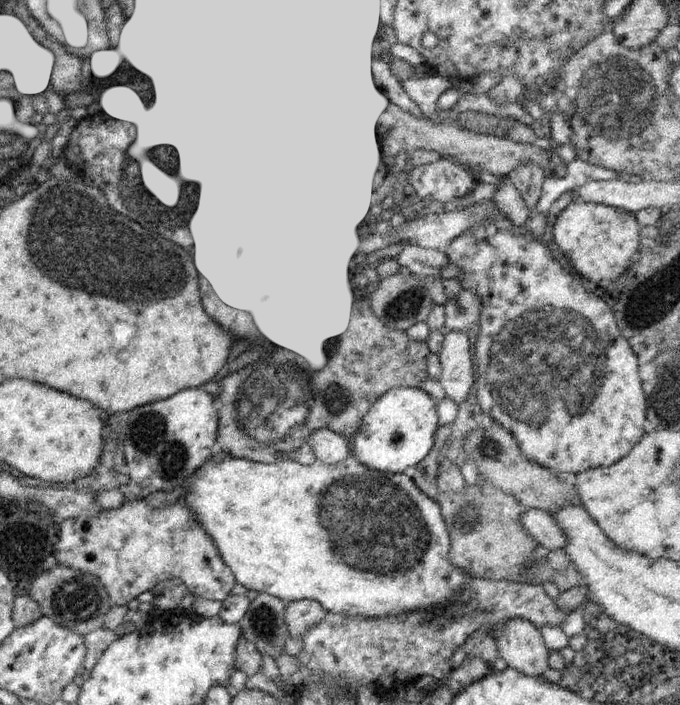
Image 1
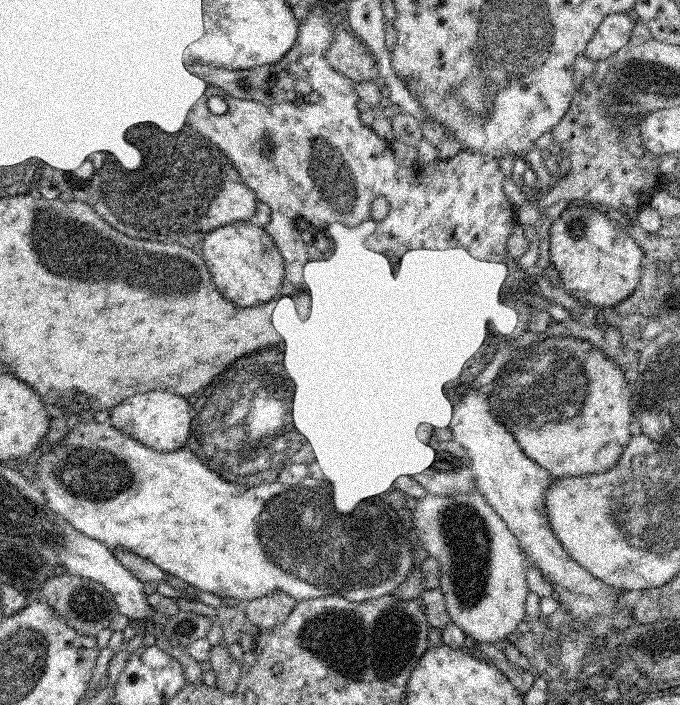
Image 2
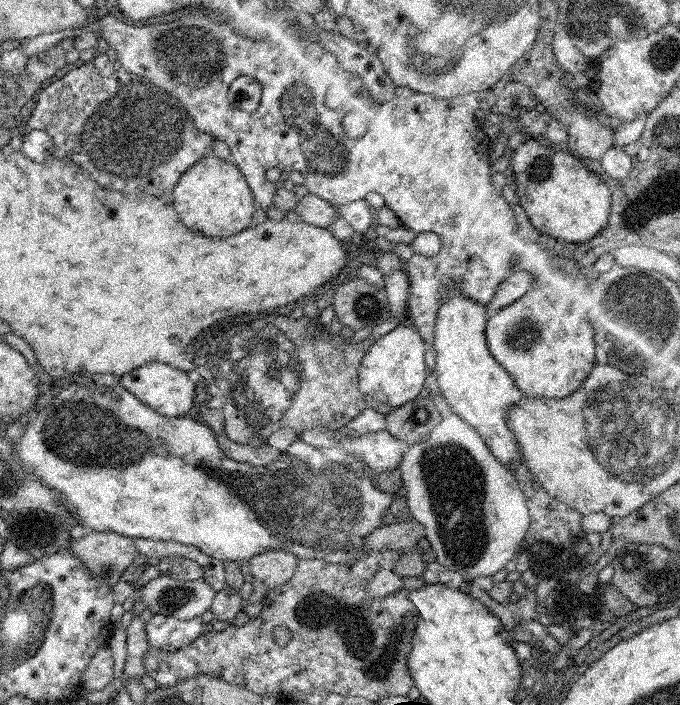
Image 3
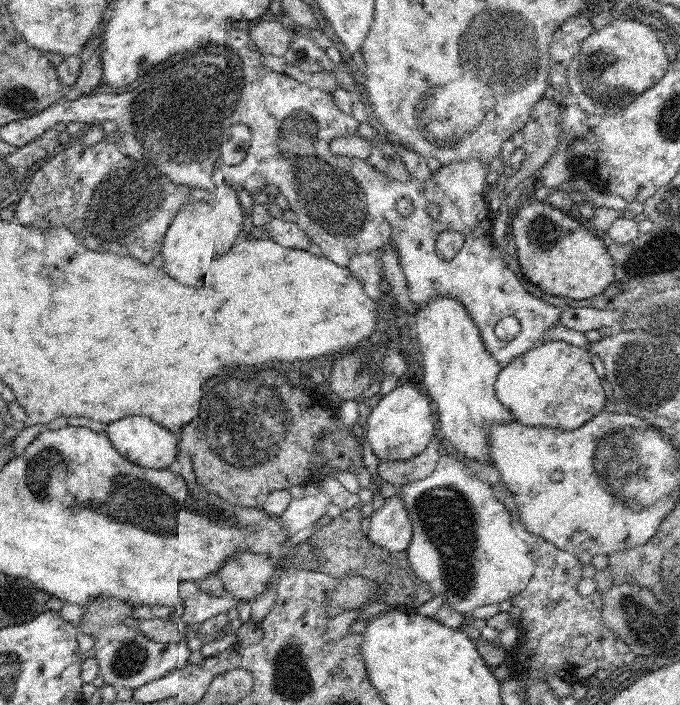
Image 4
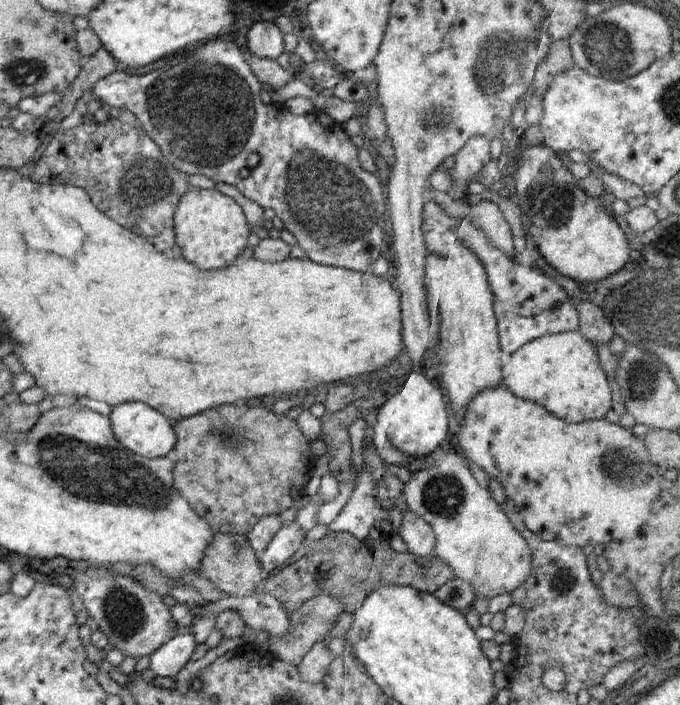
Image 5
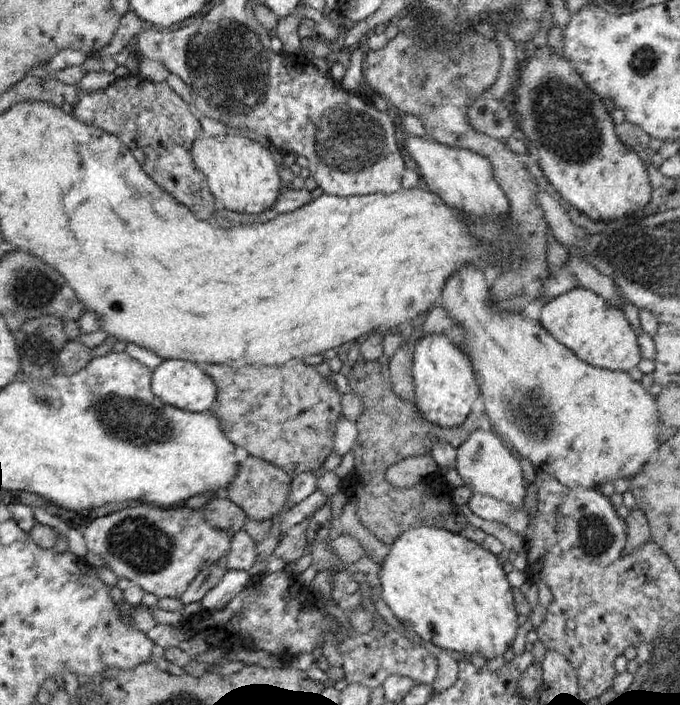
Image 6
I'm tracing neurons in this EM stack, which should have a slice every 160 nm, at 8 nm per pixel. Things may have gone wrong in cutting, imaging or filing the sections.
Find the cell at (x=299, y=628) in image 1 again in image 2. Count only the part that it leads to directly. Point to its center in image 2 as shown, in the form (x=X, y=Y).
(x=268, y=613)

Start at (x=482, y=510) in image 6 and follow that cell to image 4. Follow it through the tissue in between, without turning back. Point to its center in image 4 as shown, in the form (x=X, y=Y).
(x=390, y=528)

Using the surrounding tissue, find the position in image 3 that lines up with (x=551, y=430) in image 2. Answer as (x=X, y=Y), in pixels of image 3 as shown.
(x=531, y=371)

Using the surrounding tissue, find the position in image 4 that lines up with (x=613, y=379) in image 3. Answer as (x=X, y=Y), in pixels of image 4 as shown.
(x=626, y=421)

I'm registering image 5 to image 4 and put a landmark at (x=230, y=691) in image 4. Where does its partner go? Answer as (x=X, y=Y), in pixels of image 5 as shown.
(x=234, y=701)

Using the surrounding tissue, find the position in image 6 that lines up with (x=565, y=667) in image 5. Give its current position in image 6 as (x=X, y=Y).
(x=596, y=623)

